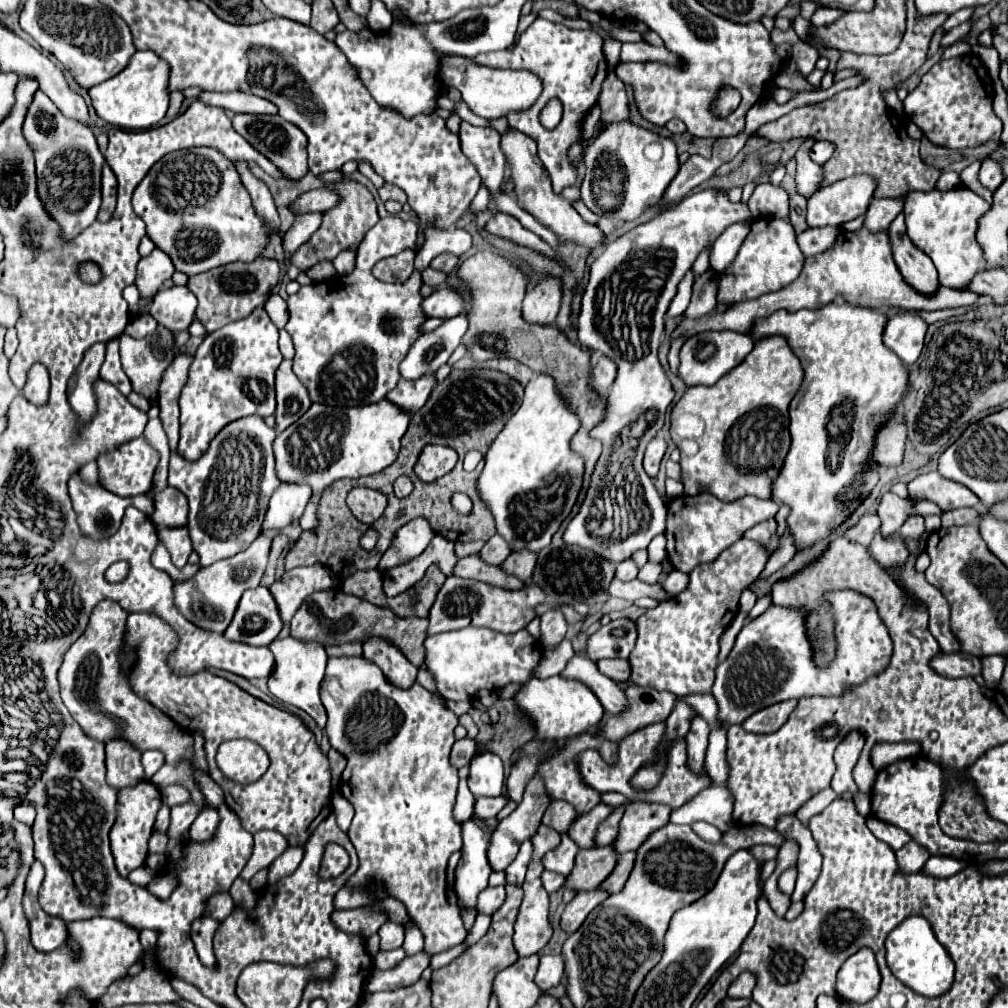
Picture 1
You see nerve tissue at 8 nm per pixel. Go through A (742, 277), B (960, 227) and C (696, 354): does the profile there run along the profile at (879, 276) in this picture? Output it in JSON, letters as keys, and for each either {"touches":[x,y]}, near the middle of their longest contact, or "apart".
{"A":{"touches":[774,290]},"B":{"touches":[953,287]},"C":{"touches":[719,330]}}

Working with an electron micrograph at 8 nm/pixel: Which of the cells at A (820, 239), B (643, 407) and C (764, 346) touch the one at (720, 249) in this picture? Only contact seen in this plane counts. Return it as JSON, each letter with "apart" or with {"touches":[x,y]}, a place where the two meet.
{"A":"apart","B":{"touches":[726,229]},"C":"apart"}

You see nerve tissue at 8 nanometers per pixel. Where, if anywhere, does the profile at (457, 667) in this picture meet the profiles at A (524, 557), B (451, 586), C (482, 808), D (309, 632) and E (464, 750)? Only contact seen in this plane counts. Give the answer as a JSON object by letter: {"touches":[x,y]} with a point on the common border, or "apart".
{"A":"apart","B":{"touches":[479,627]},"C":"apart","D":{"touches":[424,650]},"E":"apart"}

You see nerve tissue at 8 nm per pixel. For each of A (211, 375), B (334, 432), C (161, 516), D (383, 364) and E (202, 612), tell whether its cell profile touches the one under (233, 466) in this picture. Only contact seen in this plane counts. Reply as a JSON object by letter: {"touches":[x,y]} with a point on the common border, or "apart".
{"A":{"touches":[214,435]},"B":{"touches":[274,458]},"C":{"touches":[186,500]},"D":"apart","E":{"touches":[233,554]}}

